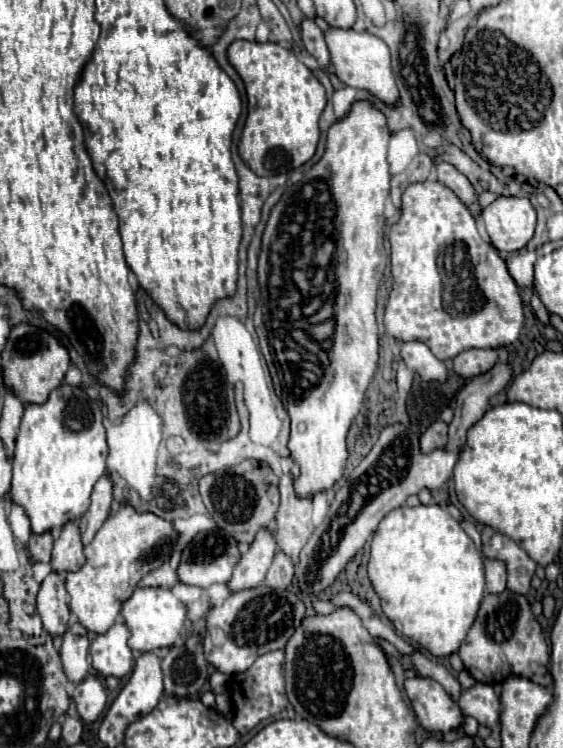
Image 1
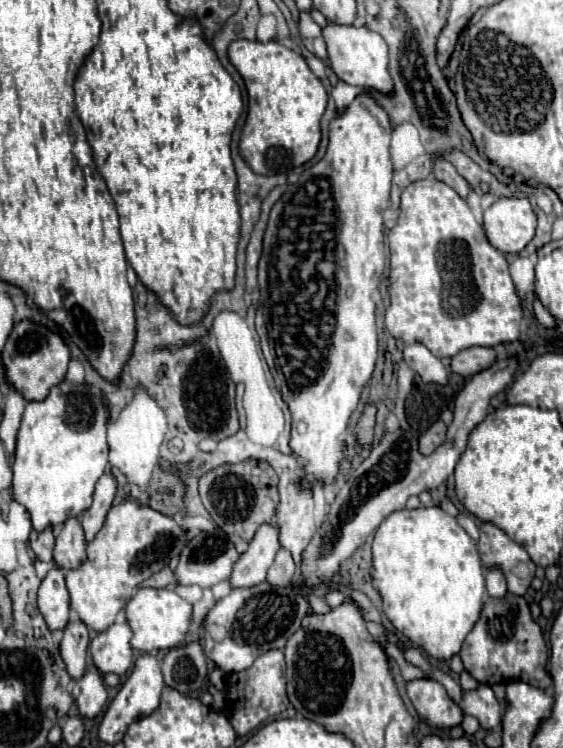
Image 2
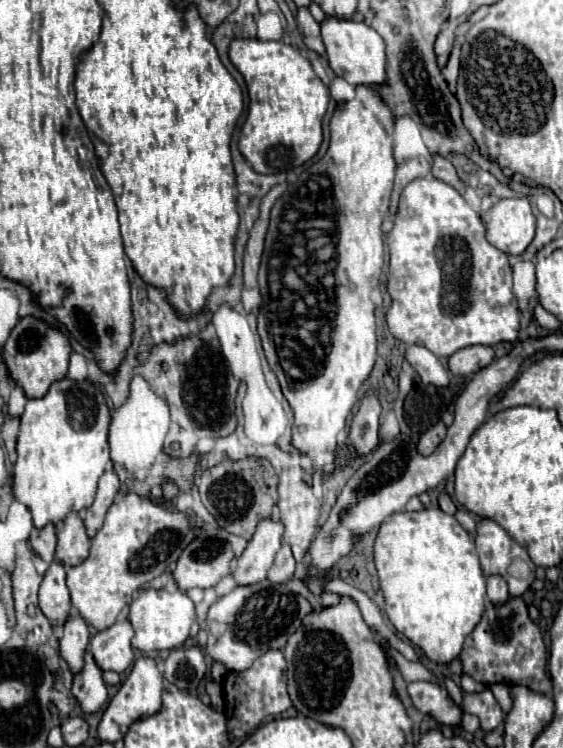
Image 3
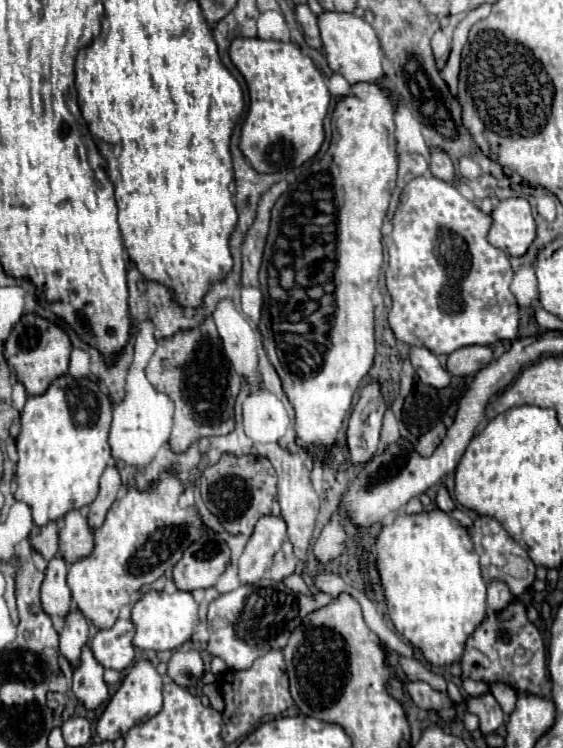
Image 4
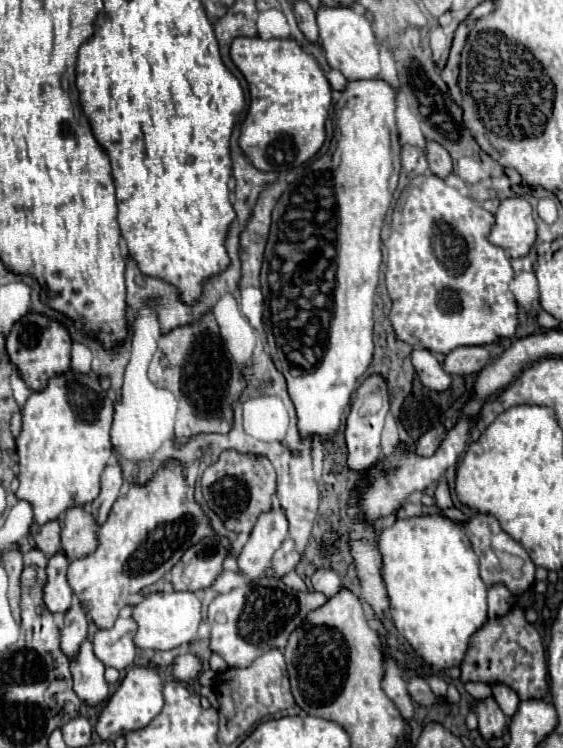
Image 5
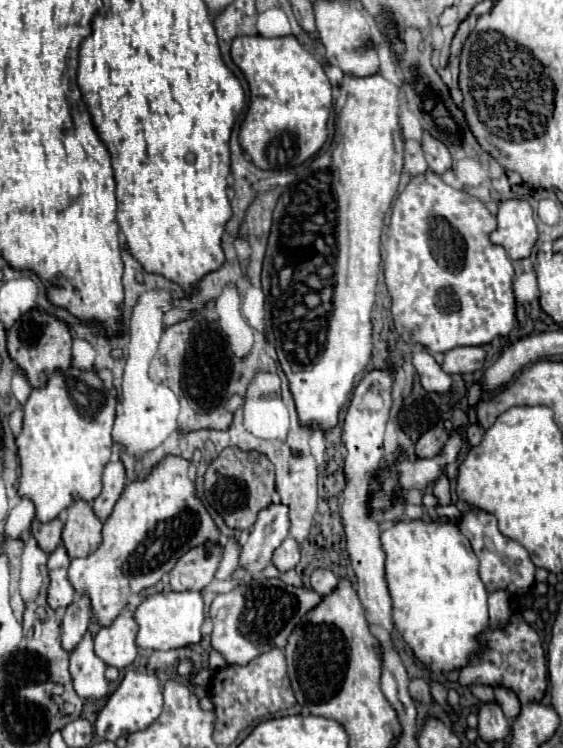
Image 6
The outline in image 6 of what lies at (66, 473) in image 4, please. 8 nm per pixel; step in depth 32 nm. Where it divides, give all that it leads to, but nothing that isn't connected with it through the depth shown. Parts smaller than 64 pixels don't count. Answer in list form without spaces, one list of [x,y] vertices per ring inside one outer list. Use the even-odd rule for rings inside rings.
[[[66,368],[64,378],[54,372],[46,386],[34,388],[28,402],[24,404],[24,430],[16,438],[20,456],[20,486],[18,494],[26,496],[36,506],[36,518],[48,522],[68,508],[76,498],[92,502],[102,492],[102,472],[112,454],[112,426],[116,420],[116,396],[104,388],[104,382],[94,370]]]

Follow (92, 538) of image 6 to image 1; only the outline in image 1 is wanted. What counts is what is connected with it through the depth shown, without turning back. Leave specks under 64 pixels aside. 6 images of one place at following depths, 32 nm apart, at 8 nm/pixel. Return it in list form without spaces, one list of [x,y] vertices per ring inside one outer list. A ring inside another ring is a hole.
[[[74,520],[62,526],[62,532],[54,542],[50,564],[58,572],[78,570],[84,564],[84,544],[82,544],[80,528]]]

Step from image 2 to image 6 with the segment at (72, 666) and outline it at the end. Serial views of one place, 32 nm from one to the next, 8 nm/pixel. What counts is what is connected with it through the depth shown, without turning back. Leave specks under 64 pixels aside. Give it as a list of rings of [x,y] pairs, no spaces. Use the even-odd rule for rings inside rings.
[[[78,596],[64,612],[62,618],[62,646],[70,652],[88,630],[88,622],[92,616],[92,606],[88,596]]]

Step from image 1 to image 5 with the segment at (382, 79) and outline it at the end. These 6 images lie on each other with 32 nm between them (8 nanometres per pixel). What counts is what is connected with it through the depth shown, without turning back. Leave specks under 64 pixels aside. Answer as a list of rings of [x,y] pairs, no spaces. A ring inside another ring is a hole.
[[[320,4],[320,8],[316,10],[316,22],[320,30],[320,44],[332,68],[338,68],[348,80],[376,78],[380,74],[380,56],[378,56],[376,38],[364,14],[360,14],[354,6]]]

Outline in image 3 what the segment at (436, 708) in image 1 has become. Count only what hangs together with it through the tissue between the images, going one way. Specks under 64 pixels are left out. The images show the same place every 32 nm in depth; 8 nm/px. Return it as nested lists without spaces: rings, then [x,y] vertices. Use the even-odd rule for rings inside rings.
[[[410,682],[408,694],[420,712],[432,714],[440,724],[454,726],[460,722],[460,708],[450,700],[444,688],[430,682]]]

